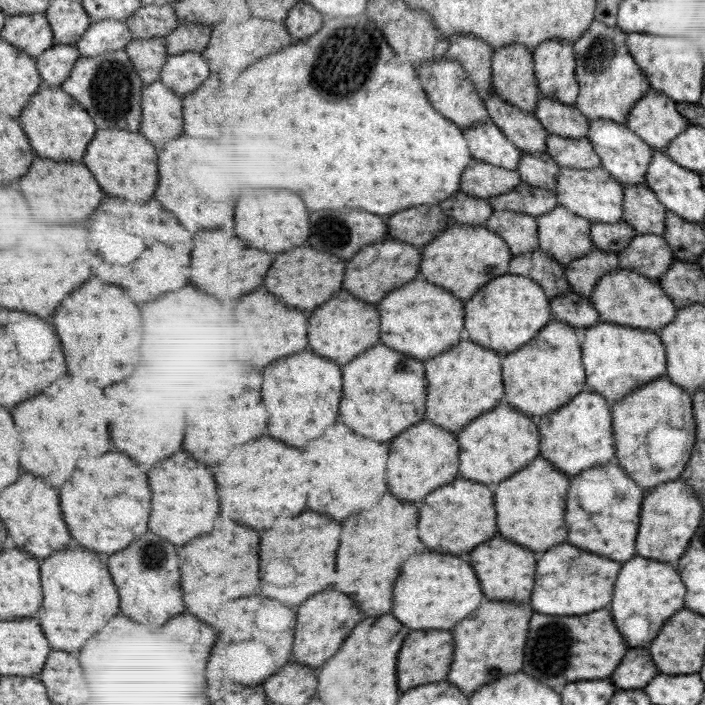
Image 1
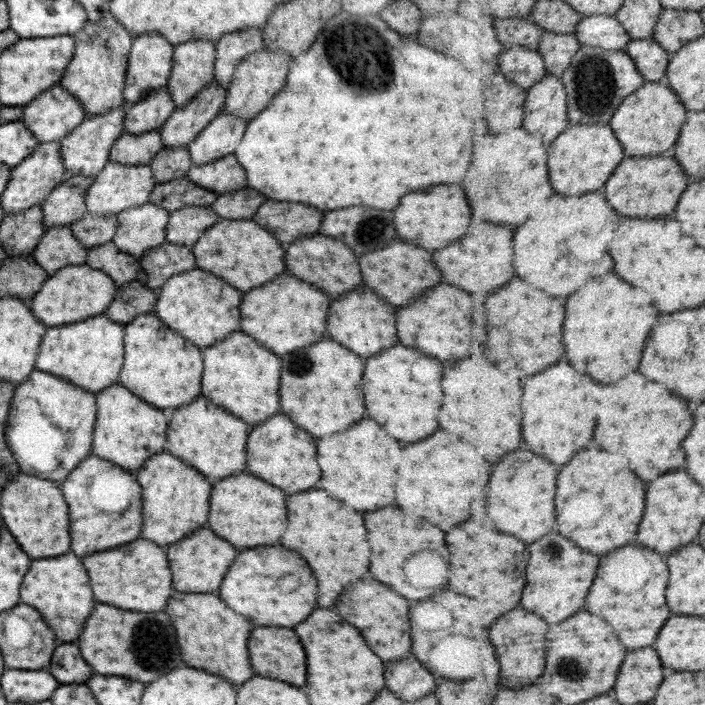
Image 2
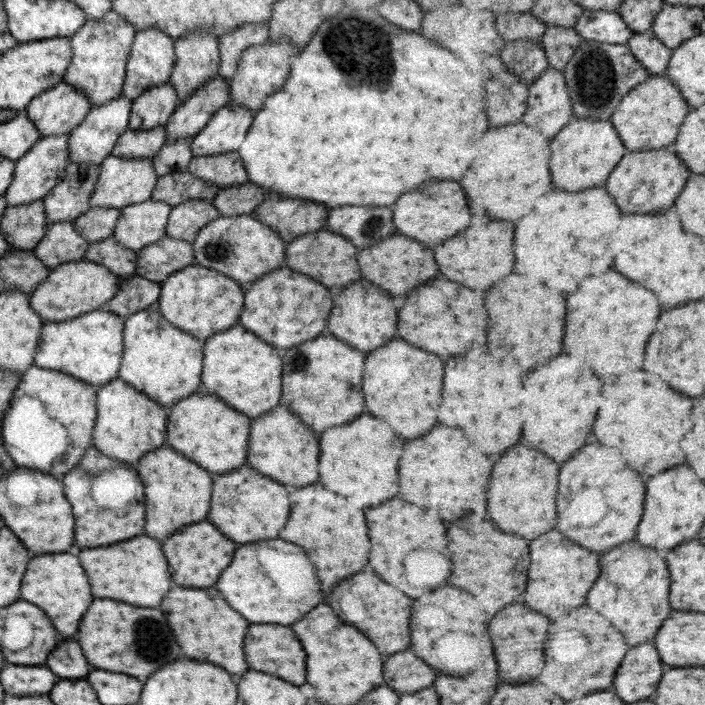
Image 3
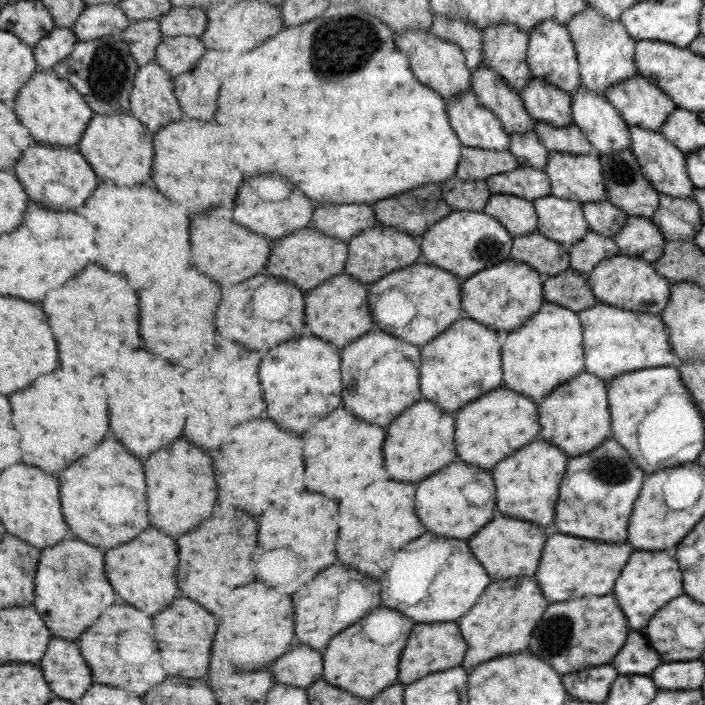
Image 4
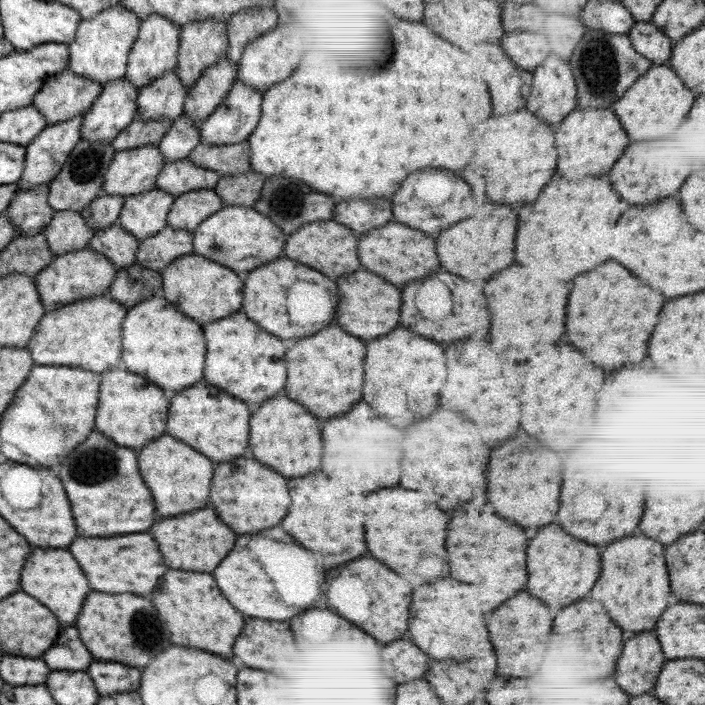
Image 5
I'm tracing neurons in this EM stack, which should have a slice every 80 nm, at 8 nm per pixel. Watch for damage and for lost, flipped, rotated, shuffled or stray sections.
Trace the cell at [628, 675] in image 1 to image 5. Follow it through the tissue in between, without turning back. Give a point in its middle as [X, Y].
[67, 655]

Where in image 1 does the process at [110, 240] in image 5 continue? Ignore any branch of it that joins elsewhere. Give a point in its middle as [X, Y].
[582, 274]

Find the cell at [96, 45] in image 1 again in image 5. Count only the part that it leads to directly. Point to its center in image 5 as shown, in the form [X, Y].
[610, 16]

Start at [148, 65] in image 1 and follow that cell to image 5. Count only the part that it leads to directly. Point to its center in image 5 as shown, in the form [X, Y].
[564, 33]

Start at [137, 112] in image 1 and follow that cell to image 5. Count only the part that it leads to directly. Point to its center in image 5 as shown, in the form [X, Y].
[607, 66]

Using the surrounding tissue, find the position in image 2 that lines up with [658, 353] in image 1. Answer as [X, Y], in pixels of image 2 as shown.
[46, 353]

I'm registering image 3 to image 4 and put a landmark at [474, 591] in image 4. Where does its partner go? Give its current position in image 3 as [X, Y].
[230, 591]

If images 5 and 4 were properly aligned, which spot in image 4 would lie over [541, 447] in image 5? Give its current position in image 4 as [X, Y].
[163, 447]

